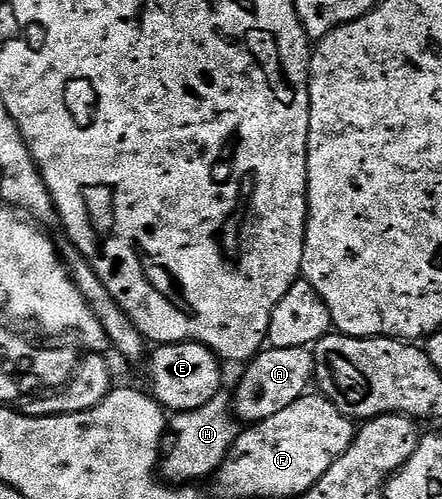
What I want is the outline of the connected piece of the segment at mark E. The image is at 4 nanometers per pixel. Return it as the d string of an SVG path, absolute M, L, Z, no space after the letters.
M186 342L154 347L148 357L148 364L149 384L153 387L151 395L162 409L168 410L170 413L195 410L199 406L211 402L211 398L215 398L222 391L222 361L210 348L204 348L201 344Z

